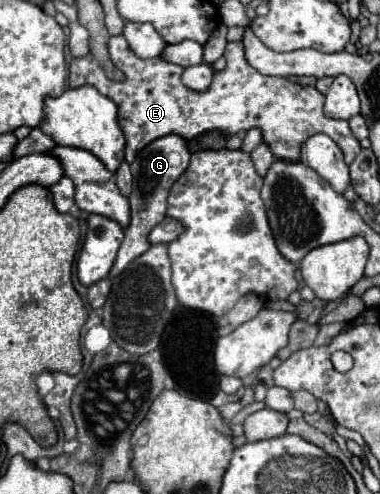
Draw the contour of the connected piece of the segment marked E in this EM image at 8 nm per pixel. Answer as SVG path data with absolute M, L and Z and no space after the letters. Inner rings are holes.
M122 35L110 37L108 51L112 63L120 67L120 71L126 75L124 83L108 81L104 69L88 53L86 57L72 59L70 87L78 89L82 85L94 85L102 95L118 103L122 131L126 135L128 163L134 161L140 149L144 149L148 143L152 143L162 135L176 133L182 135L184 139L192 139L212 129L218 129L224 135L234 135L238 131L248 131L250 127L260 127L264 141L270 145L270 151L286 161L298 161L300 143L314 133L326 133L328 137L332 137L334 143L342 149L346 165L350 165L362 149L358 139L350 131L348 121L334 121L322 113L324 95L320 95L314 87L304 87L284 77L268 77L258 73L254 67L248 65L240 41L226 45L224 53L226 69L214 73L210 89L202 93L186 89L186 85L182 85L180 65L166 63L160 57L154 59L136 57Z

